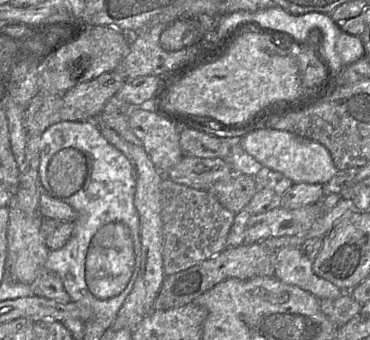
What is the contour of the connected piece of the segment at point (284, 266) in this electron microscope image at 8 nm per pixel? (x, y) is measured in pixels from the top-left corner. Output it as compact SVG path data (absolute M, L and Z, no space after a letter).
M284 247L277 251L274 277L286 284L296 285L319 299L337 299L349 292L317 276L313 272L313 261L297 247Z

